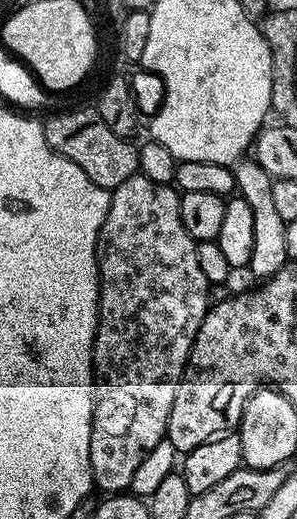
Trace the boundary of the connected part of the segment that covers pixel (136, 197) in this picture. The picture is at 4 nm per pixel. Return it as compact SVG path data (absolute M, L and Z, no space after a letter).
M144 175L127 179L127 183L119 183L119 187L112 190L109 199L109 210L101 228L101 235L97 239L99 254L99 280L101 282L101 299L99 302L99 316L97 319L97 334L93 340L93 426L91 427L91 441L89 442L89 472L94 486L102 489L102 494L116 495L124 493L132 486L135 471L139 471L139 463L148 455L159 442L166 440L165 428L171 415L171 407L175 403L177 388L181 386L181 379L185 375L185 368L189 365L189 356L195 335L203 323L206 313L211 306L208 301L210 283L207 275L203 275L199 267L197 242L183 227L181 218L181 193L172 184L156 182Z

